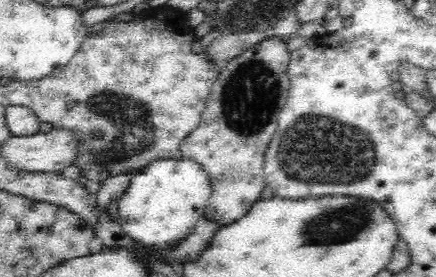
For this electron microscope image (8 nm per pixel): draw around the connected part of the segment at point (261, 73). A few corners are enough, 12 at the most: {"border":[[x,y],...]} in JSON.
{"border":[[276,37],[223,66],[181,158],[209,176],[204,219],[246,216],[287,99]]}

